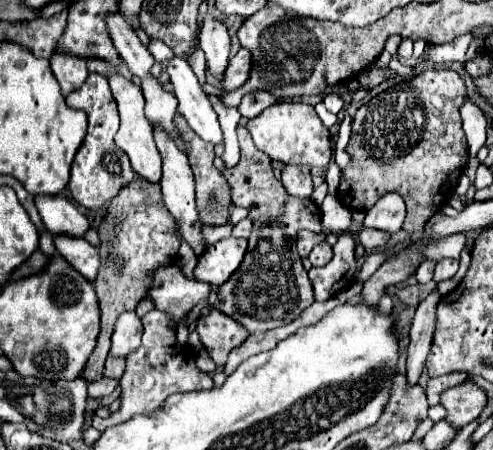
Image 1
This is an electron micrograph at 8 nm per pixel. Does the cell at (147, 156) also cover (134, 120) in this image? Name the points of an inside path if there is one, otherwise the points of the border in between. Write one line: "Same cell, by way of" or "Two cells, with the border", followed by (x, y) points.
Same cell, by way of (138, 138)

